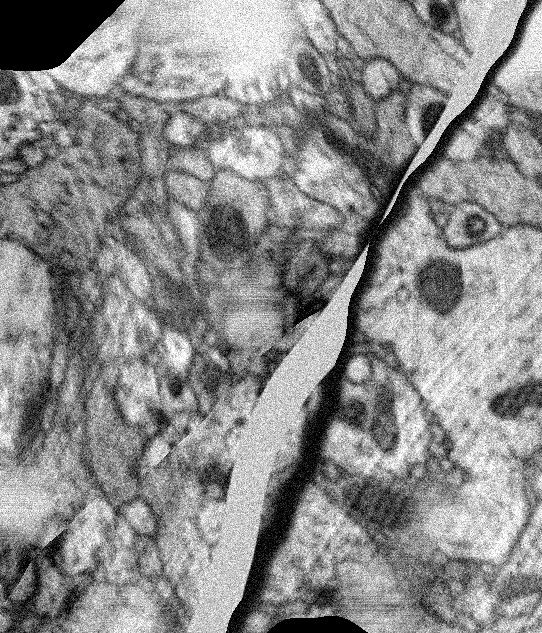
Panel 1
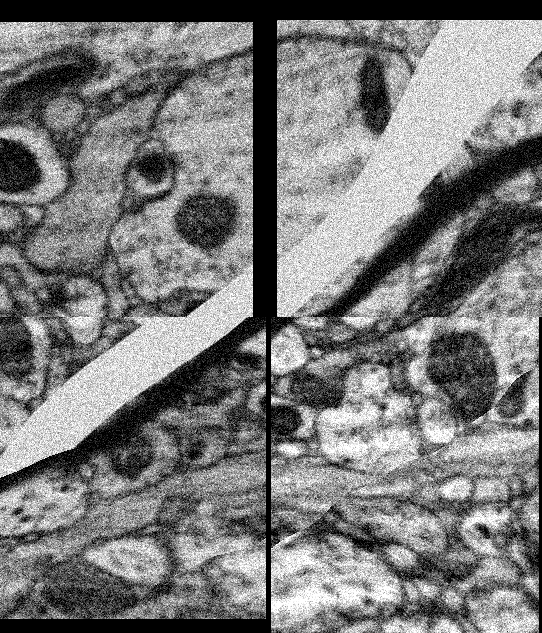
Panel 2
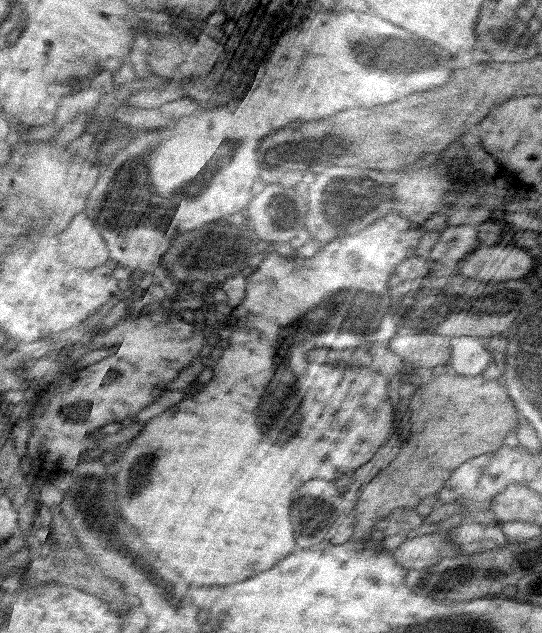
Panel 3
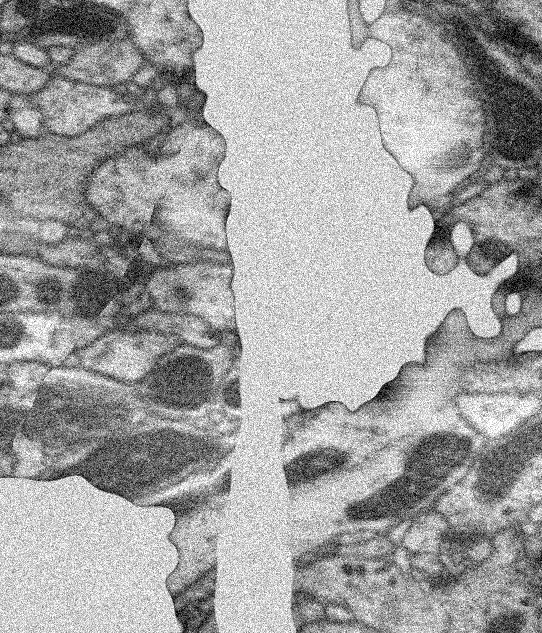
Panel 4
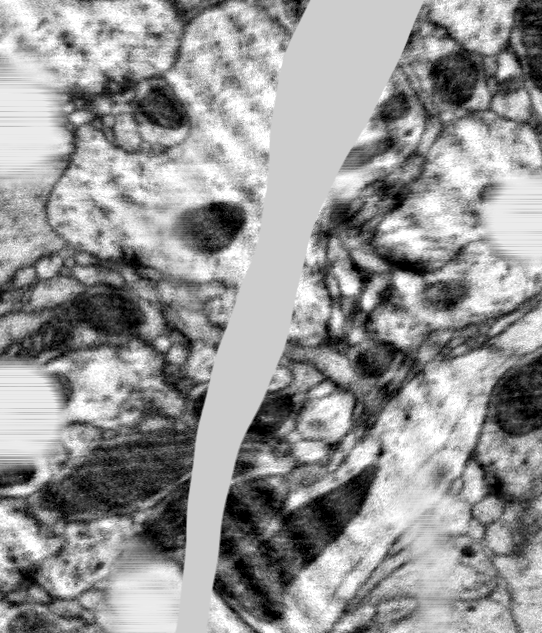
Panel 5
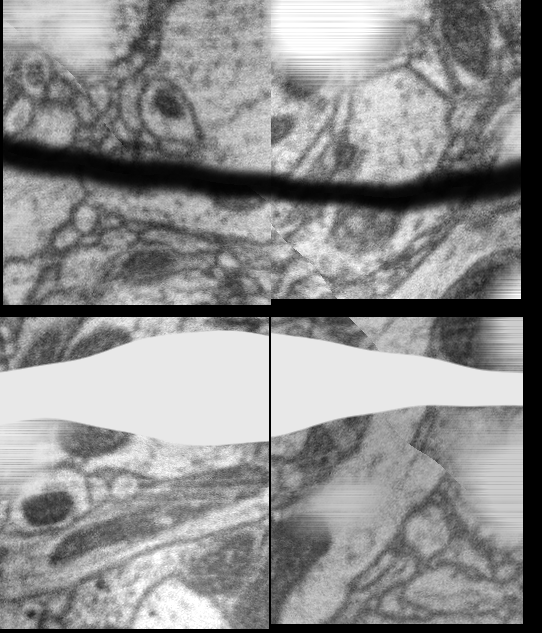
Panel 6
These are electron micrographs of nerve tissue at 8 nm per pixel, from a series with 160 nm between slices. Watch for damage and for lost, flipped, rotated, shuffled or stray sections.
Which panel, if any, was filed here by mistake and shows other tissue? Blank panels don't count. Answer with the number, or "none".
none

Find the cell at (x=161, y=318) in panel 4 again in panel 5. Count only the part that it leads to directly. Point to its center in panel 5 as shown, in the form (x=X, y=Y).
(x=206, y=365)

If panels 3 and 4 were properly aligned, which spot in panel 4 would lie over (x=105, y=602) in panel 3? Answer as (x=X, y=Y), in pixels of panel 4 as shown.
(x=525, y=34)

